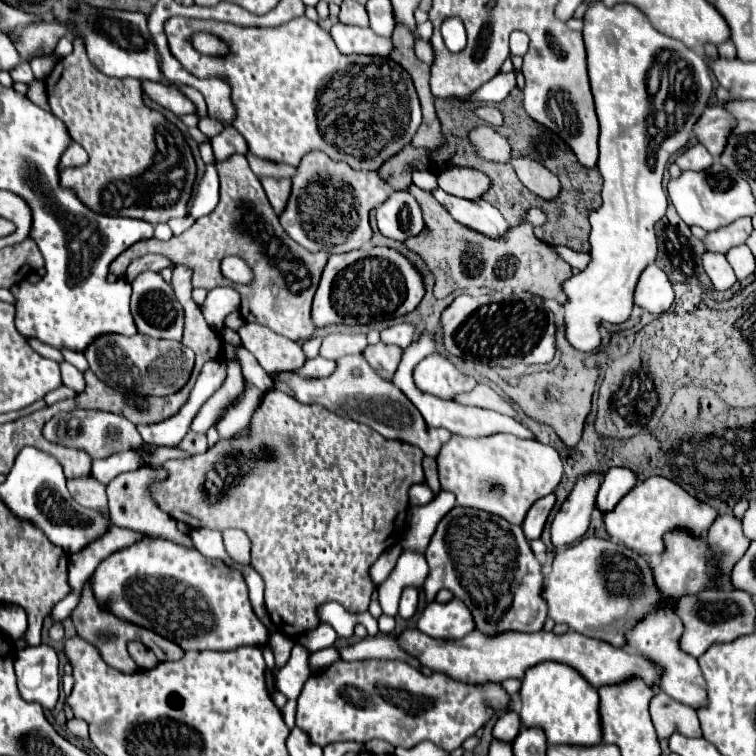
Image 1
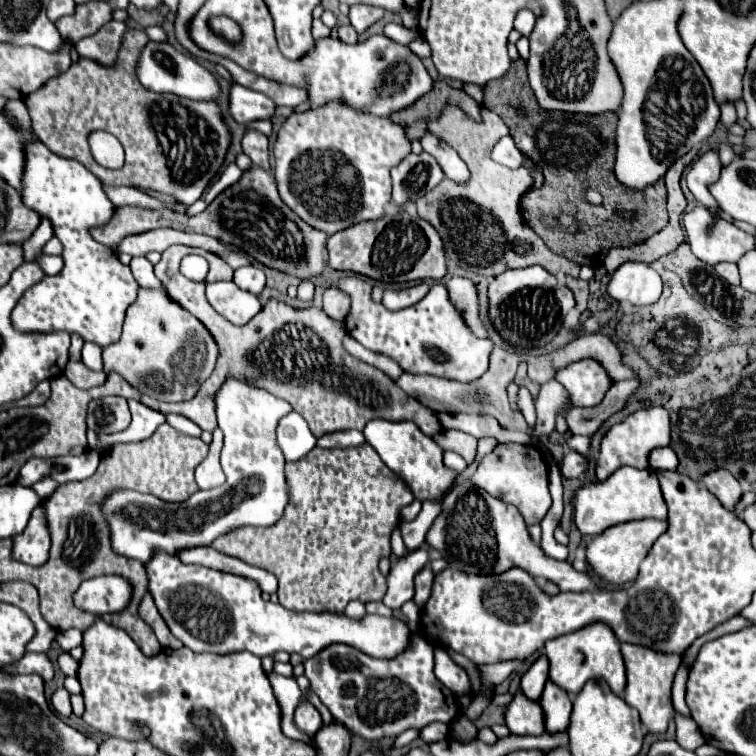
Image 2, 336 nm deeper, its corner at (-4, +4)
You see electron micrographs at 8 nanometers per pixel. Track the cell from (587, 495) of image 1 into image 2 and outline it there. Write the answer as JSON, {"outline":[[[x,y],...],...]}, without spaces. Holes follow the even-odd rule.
{"outline":[[[664,406],[642,408],[630,414],[624,422],[612,426],[600,444],[600,456],[596,462],[596,476],[598,480],[608,478],[622,466],[632,466],[638,470],[648,468],[648,454],[658,446],[670,444],[670,412]]]}

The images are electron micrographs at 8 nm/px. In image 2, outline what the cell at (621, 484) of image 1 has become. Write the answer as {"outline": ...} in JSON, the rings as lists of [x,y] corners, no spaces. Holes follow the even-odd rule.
{"outline":[[[670,446],[652,450],[652,454],[650,454],[650,468],[652,470],[676,470],[678,468],[676,452]]]}

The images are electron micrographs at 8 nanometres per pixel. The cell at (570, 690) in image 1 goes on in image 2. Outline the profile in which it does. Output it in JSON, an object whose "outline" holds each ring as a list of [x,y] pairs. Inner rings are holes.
{"outline":[[[592,622],[592,624],[584,626],[582,630],[552,638],[546,642],[544,652],[550,658],[550,680],[560,684],[570,694],[580,692],[582,686],[590,678],[606,678],[612,692],[616,692],[616,694],[624,692],[626,666],[624,666],[624,658],[620,652],[620,642],[616,640],[616,634],[612,632],[612,628],[608,624]]]}

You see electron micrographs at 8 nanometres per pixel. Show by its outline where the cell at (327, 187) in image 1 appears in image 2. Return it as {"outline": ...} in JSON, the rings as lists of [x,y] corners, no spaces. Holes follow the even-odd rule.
{"outline":[[[326,102],[314,110],[292,114],[278,132],[274,144],[274,176],[278,182],[278,192],[284,204],[294,210],[304,222],[326,232],[328,236],[356,224],[362,220],[376,220],[384,216],[384,206],[390,202],[390,168],[410,154],[410,142],[404,126],[392,122],[392,118],[382,118],[356,110],[346,102]]]}

